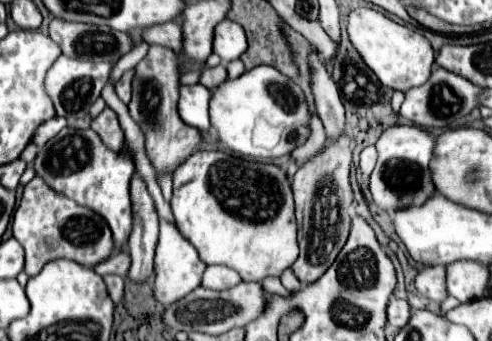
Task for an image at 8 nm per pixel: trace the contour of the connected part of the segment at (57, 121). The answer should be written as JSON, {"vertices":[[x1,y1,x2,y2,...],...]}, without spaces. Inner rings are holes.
{"vertices":[[53,117,53,119,49,119,49,121,45,121,43,125,39,125,39,129,35,131,35,135,33,135,33,143,35,145,39,145,39,147,43,147,49,139,53,139,63,127,67,125,67,119,63,119,63,117]]}

